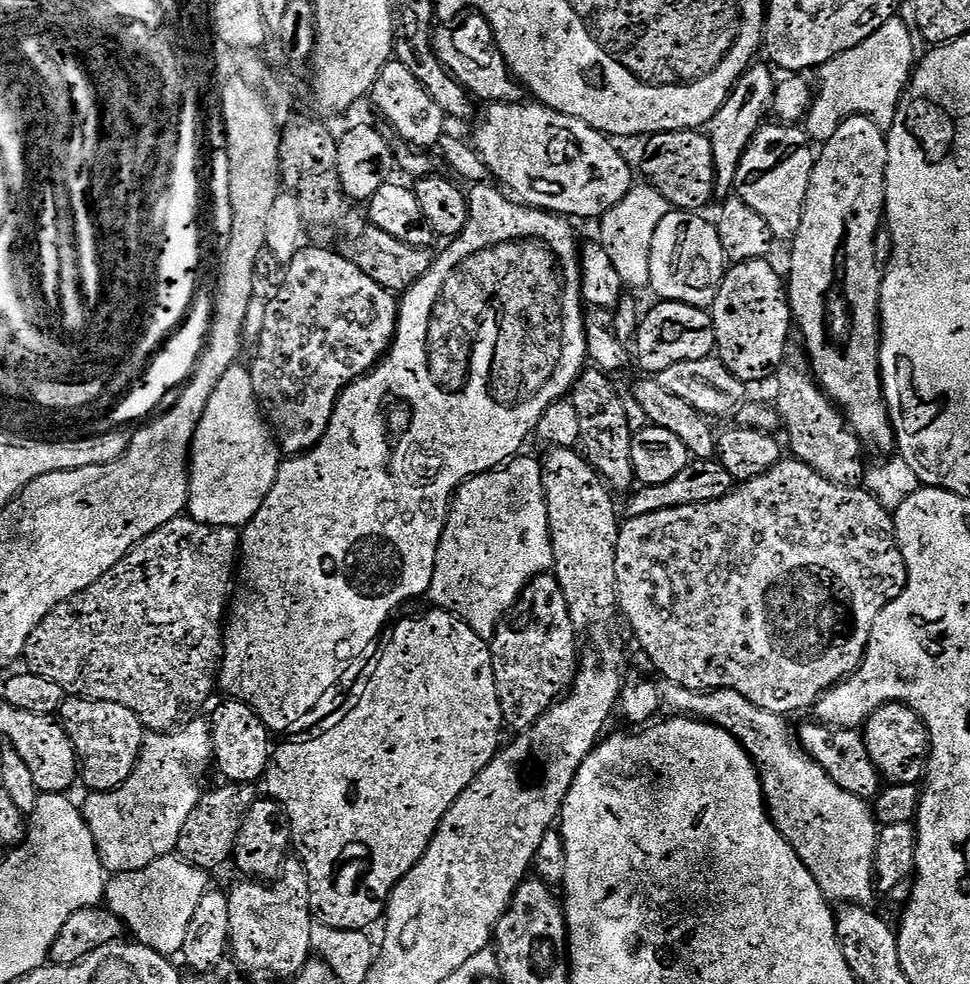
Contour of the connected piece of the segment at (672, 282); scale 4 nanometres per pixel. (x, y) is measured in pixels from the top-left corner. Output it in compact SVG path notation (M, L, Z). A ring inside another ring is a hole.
M668 211L654 234L650 262L652 284L660 284L661 297L707 309L716 300L725 271L724 248L715 226L704 224L703 218L692 212Z

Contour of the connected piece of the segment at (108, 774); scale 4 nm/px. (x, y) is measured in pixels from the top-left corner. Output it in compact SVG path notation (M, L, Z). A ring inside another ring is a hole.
M68 698L60 708L58 719L76 751L78 776L88 790L113 792L128 781L146 743L146 729L134 710L126 710L126 706L114 702Z

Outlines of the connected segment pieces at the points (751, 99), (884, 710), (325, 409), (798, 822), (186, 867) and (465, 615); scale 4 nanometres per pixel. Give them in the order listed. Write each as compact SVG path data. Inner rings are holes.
M756 62L749 67L748 71L737 80L735 87L732 88L732 93L729 94L718 114L712 119L710 139L716 170L714 192L717 197L733 195L738 178L738 168L744 157L744 152L752 145L756 131L765 123L772 107L772 95L776 93L778 80L777 77L772 77L773 69L767 63L764 64Z
M899 702L881 703L881 708L872 712L872 717L862 727L862 735L870 762L889 785L919 785L925 779L930 755L928 727L924 720L907 704Z
M301 247L283 270L285 270L284 281L281 282L280 289L273 294L272 301L269 302L268 309L264 312L264 321L260 324L260 341L256 344L256 357L253 358L252 364L250 363L250 371L254 382L254 394L260 404L260 410L264 413L276 437L276 443L280 445L281 453L285 457L291 458L309 452L322 439L328 429L330 418L336 412L336 403L341 394L360 377L369 375L372 369L384 359L396 338L398 300L384 289L387 287L381 281L368 277L354 262L348 261L331 247L330 249Z
M661 679L656 684L663 707L707 720L724 728L757 760L762 799L772 817L772 825L794 846L798 858L814 874L818 886L832 902L871 905L876 867L878 823L873 809L856 796L846 794L822 770L809 760L795 743L788 741L788 720L751 704L742 694L729 688L710 692L692 692L689 688Z
M175 855L164 856L142 870L113 875L104 889L104 900L107 908L123 922L125 929L136 935L133 937L139 943L152 948L162 957L172 958L183 950L183 940L194 908L205 899L208 876L205 869L197 868Z
M517 455L491 472L474 476L456 489L444 533L440 535L432 584L427 591L437 609L465 620L470 630L487 641L496 635L504 618L500 616L515 606L528 580L552 568L548 503L540 477L540 460L524 455ZM499 552L504 552L500 556L504 564L496 568L496 593L492 600L481 602L480 612L472 613L472 556L496 556Z

